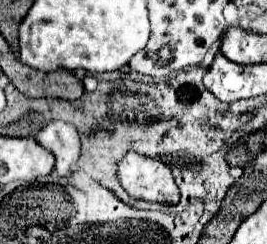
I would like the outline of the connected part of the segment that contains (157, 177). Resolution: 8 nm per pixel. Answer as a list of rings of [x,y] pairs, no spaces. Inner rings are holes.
[[[129,151],[119,161],[119,183],[135,199],[175,205],[179,189],[173,181],[171,169],[161,159],[151,159]]]

